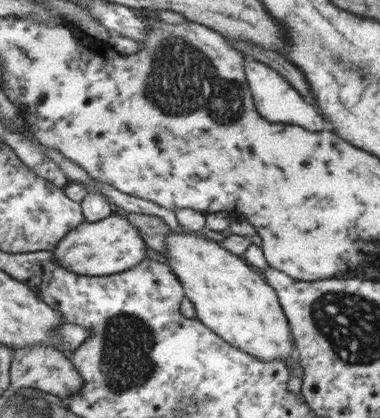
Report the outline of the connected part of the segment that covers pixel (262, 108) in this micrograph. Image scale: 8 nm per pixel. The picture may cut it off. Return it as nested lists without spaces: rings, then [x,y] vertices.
[[[246,58],[246,80],[253,96],[253,105],[268,122],[294,124],[312,132],[328,129],[328,123],[319,109],[308,101],[279,73],[263,62]]]

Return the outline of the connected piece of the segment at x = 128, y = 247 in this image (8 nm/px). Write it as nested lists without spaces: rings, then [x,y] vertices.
[[[112,214],[98,222],[86,221],[78,229],[70,230],[70,234],[52,252],[64,267],[68,267],[76,275],[90,277],[125,273],[146,260],[146,246],[140,237],[140,231],[132,227],[130,221],[121,214]]]

